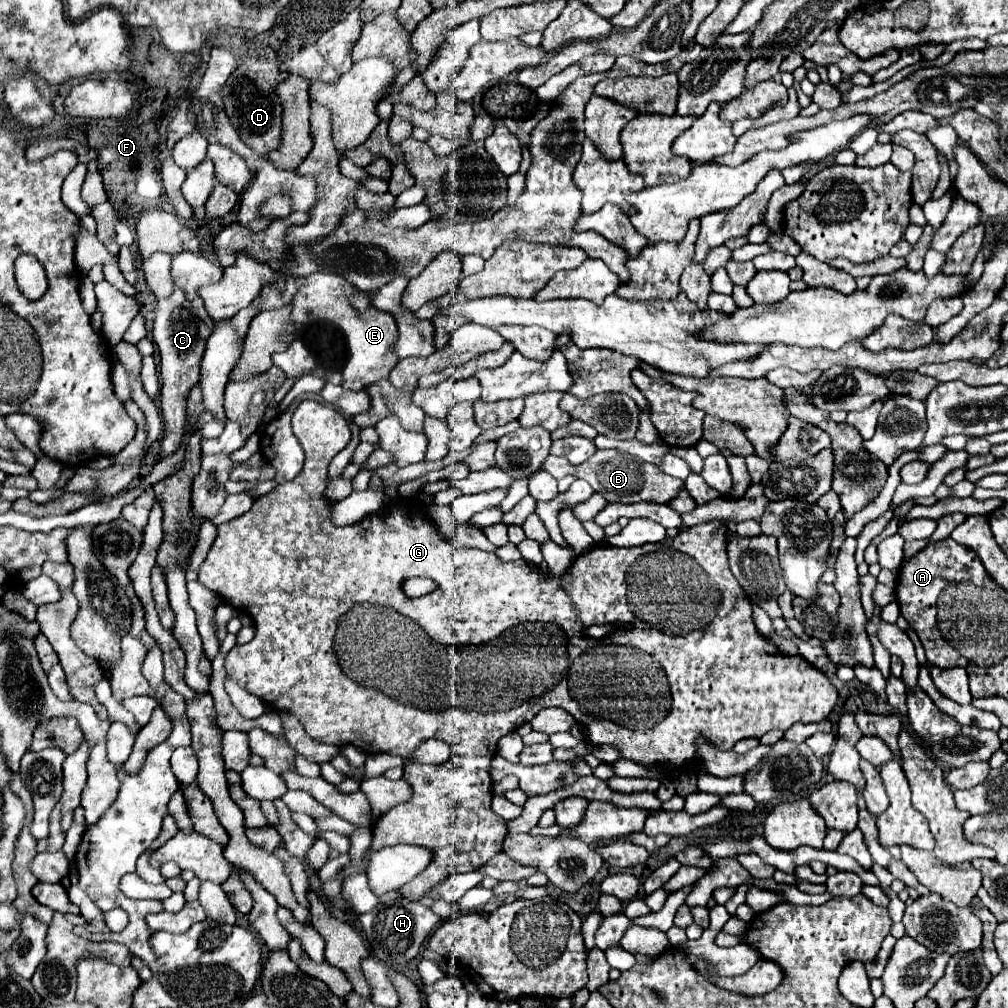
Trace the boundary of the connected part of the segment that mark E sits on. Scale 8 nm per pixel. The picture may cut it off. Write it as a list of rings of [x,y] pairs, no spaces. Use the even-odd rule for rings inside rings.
[[[317,271],[307,277],[295,279],[299,293],[293,299],[293,313],[291,319],[295,323],[309,323],[317,319],[333,321],[337,323],[349,345],[349,361],[343,369],[343,387],[361,391],[363,387],[367,389],[371,383],[377,383],[379,379],[389,377],[391,369],[397,365],[399,357],[395,355],[395,343],[397,343],[397,325],[395,319],[389,313],[375,311],[373,307],[367,311],[367,315],[355,315],[351,311],[351,305],[347,303],[347,295],[355,291],[351,283],[347,283],[341,275],[335,275],[331,272]]]

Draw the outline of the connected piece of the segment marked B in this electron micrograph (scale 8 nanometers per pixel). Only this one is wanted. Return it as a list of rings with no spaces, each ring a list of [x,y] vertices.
[[[599,449],[599,451],[595,451],[595,455],[591,459],[583,461],[577,467],[571,467],[567,463],[567,459],[563,459],[563,457],[549,455],[543,463],[543,469],[549,471],[555,479],[561,479],[565,475],[575,475],[577,479],[585,479],[593,487],[593,491],[601,493],[611,503],[615,503],[615,501],[621,501],[621,503],[639,503],[639,501],[669,503],[671,499],[675,499],[681,493],[681,489],[685,485],[681,479],[661,473],[655,465],[635,461],[627,453],[619,453],[615,449],[605,449],[605,451]]]

